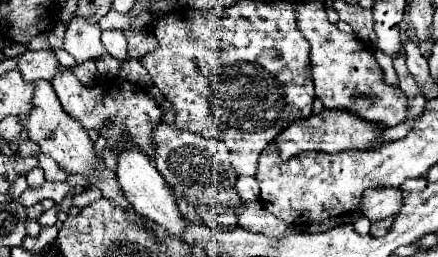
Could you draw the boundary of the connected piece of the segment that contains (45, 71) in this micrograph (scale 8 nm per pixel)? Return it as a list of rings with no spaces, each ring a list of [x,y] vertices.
[[[27,50],[25,54],[17,56],[17,70],[21,72],[25,82],[35,82],[39,78],[49,80],[53,78],[59,65],[52,50],[39,50],[39,52]]]

